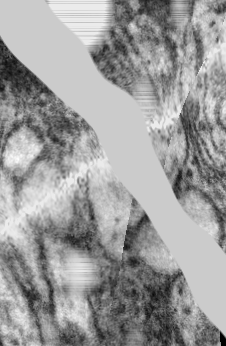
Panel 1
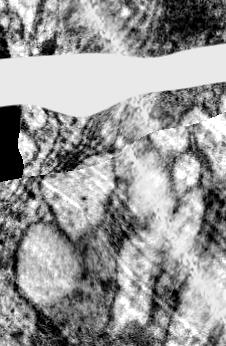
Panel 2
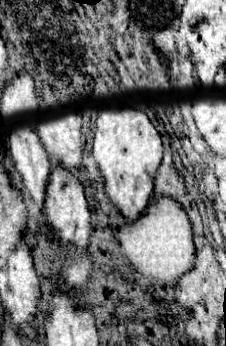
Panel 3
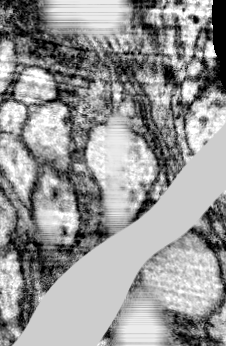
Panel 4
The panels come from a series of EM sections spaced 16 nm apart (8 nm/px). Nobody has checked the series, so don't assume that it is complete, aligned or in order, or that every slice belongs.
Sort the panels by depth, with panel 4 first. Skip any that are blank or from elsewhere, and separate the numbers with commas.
4, 3, 2, 1

